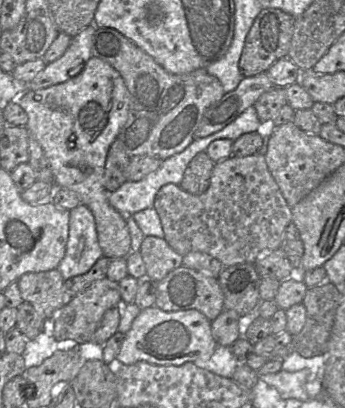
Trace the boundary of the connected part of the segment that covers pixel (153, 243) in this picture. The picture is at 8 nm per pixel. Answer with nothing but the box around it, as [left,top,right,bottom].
[139,236,183,282]

